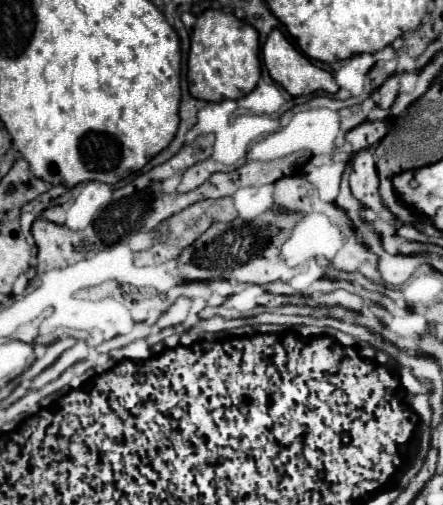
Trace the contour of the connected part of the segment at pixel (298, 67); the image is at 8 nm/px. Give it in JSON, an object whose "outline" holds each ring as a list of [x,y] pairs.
{"outline":[[[273,30],[267,38],[267,42],[263,44],[263,62],[269,70],[269,76],[279,82],[291,96],[305,96],[305,94],[313,94],[317,90],[323,90],[323,92],[329,92],[329,94],[335,94],[339,90],[335,78],[327,72],[327,70],[321,70],[317,68],[315,64],[309,62],[309,58],[305,58],[285,36],[281,30]]]}

